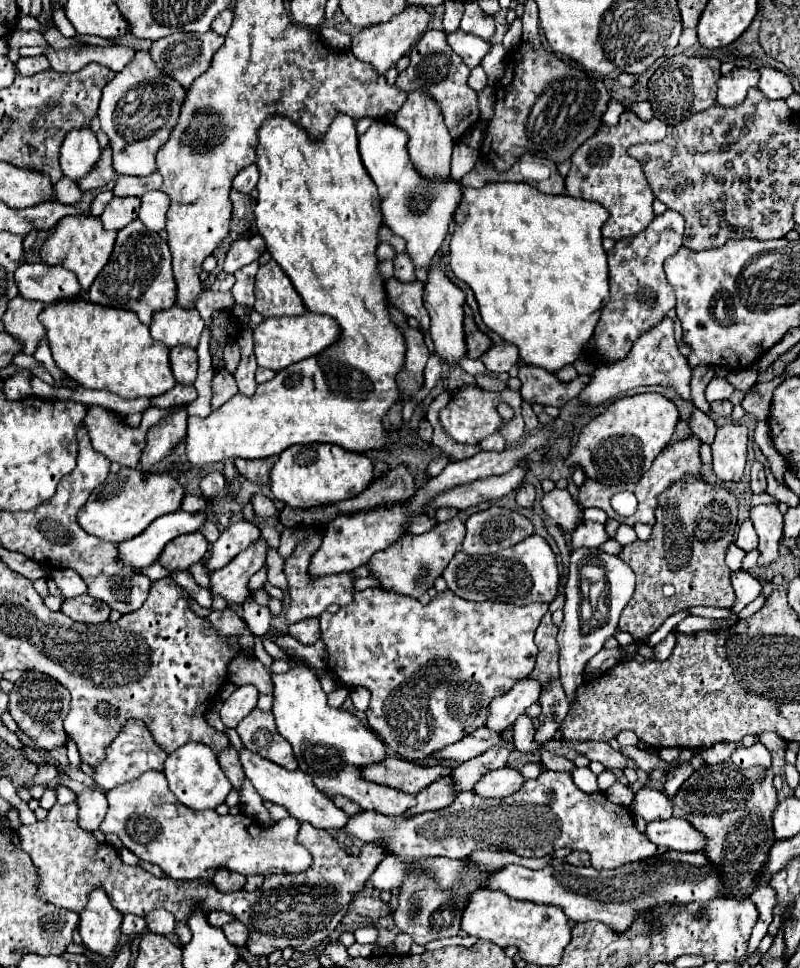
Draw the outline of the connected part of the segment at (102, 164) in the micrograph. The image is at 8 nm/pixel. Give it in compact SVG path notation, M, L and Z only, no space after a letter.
M107 147L101 151L101 157L93 165L93 171L89 171L89 175L85 175L85 179L79 179L77 183L81 191L91 191L91 189L105 187L113 177L115 177L115 171L111 163L111 147Z

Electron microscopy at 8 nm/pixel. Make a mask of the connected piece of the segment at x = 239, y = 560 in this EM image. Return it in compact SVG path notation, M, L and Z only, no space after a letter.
M261 537L253 547L247 547L241 551L229 565L225 565L219 571L211 573L211 593L221 595L229 605L243 603L249 593L247 593L247 581L253 573L257 573L265 565L265 555L267 555L267 543Z

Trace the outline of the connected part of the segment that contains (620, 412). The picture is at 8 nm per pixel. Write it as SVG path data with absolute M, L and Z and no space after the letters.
M659 393L621 397L581 429L577 445L565 457L565 461L571 467L579 465L587 479L595 479L605 485L637 483L641 475L651 467L653 459L671 441L677 421L677 407Z

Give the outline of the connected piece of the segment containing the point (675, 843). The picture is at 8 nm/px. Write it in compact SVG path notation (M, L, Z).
M655 819L647 823L645 835L651 843L675 851L703 851L705 847L705 837L685 819Z

